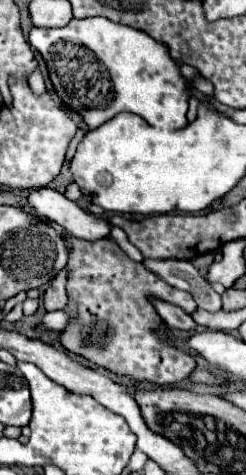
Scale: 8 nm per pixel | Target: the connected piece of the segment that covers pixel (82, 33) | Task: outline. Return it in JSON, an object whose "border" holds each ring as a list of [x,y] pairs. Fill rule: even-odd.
{"border":[[[88,17],[72,19],[66,27],[60,29],[32,27],[30,45],[36,47],[36,51],[44,57],[56,95],[70,111],[82,117],[88,129],[96,129],[124,111],[140,115],[152,127],[172,131],[186,127],[186,109],[192,91],[188,89],[188,81],[180,73],[180,61],[172,59],[168,47],[160,45],[160,41],[154,41],[148,33],[130,29],[130,25],[118,25],[106,17]]]}

